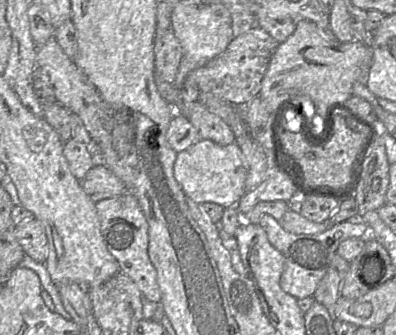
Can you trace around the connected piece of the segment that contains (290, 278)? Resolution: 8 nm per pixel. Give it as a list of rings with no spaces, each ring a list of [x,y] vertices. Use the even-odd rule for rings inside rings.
[[[268,214],[263,215],[258,224],[266,232],[270,244],[284,257],[284,269],[280,277],[281,288],[297,300],[313,297],[342,241],[349,238],[366,238],[369,236],[367,224],[349,221],[332,224],[324,232],[318,234],[290,233],[281,226],[279,221]]]

